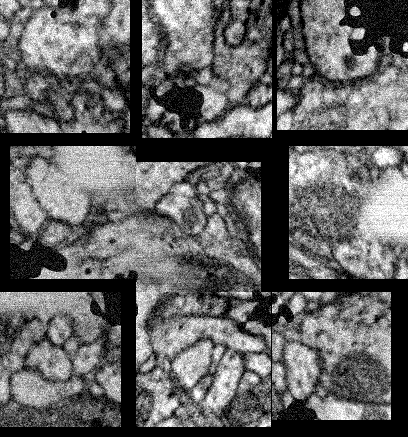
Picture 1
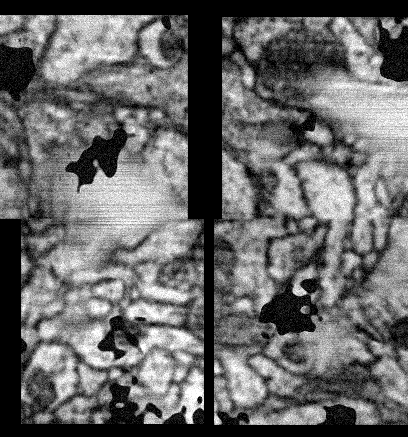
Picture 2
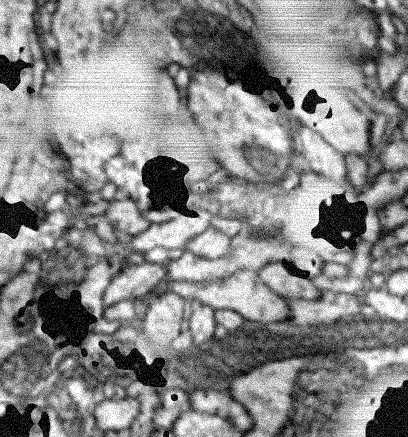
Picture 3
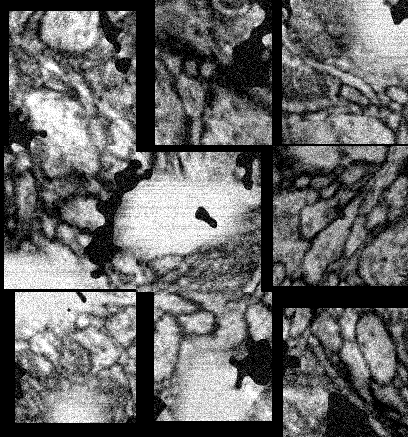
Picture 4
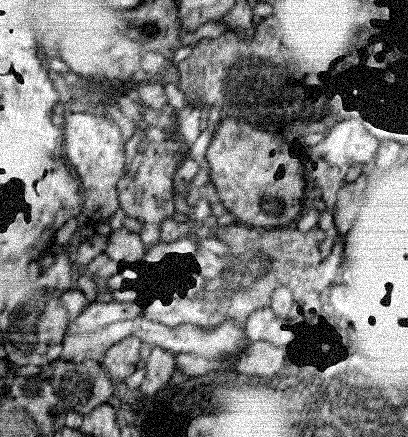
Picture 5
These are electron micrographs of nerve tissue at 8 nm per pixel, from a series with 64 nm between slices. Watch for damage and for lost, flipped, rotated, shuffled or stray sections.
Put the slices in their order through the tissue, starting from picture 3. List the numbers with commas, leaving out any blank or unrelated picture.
3, 5, 1, 4, 2

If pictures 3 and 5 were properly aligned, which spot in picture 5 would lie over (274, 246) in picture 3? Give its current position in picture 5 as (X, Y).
(260, 284)

